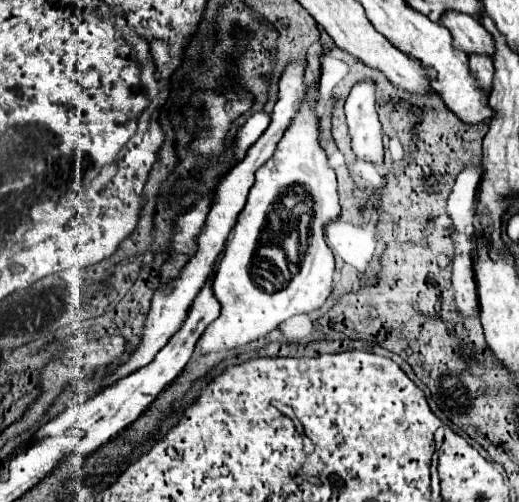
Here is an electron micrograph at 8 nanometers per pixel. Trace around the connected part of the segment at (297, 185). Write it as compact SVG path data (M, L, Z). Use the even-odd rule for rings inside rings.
M321 50L307 54L307 102L299 106L291 130L281 138L271 160L257 170L255 184L237 218L233 236L219 256L213 292L221 302L221 314L207 326L197 342L197 356L259 340L287 318L319 310L331 294L335 258L325 244L323 230L331 220L339 218L341 208L337 178L319 144L319 122L313 114L321 76L321 56ZM285 236L291 236L293 242L297 242L297 252L283 252Z

